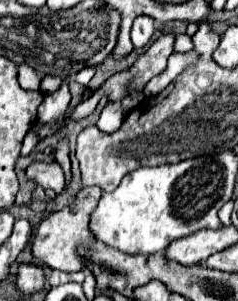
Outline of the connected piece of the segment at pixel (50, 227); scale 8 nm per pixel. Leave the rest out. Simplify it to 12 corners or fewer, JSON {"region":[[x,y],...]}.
{"region":[[103,190],[75,200],[33,228],[35,264],[77,272],[75,242],[95,244],[87,218]]}

